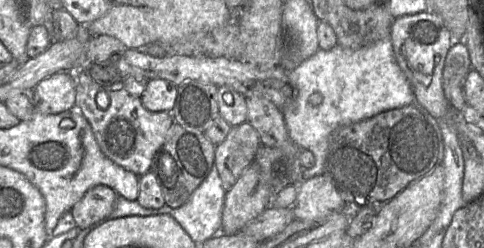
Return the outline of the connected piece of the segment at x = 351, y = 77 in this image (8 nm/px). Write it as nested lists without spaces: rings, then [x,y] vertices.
[[[390,37],[359,49],[345,48],[339,44],[330,50],[318,49],[307,60],[288,70],[287,77],[295,89],[293,101],[282,109],[290,139],[299,148],[310,150],[315,157],[314,165],[303,170],[302,180],[323,174],[329,138],[336,128],[369,119],[387,110],[418,104],[410,84],[396,62]]]

